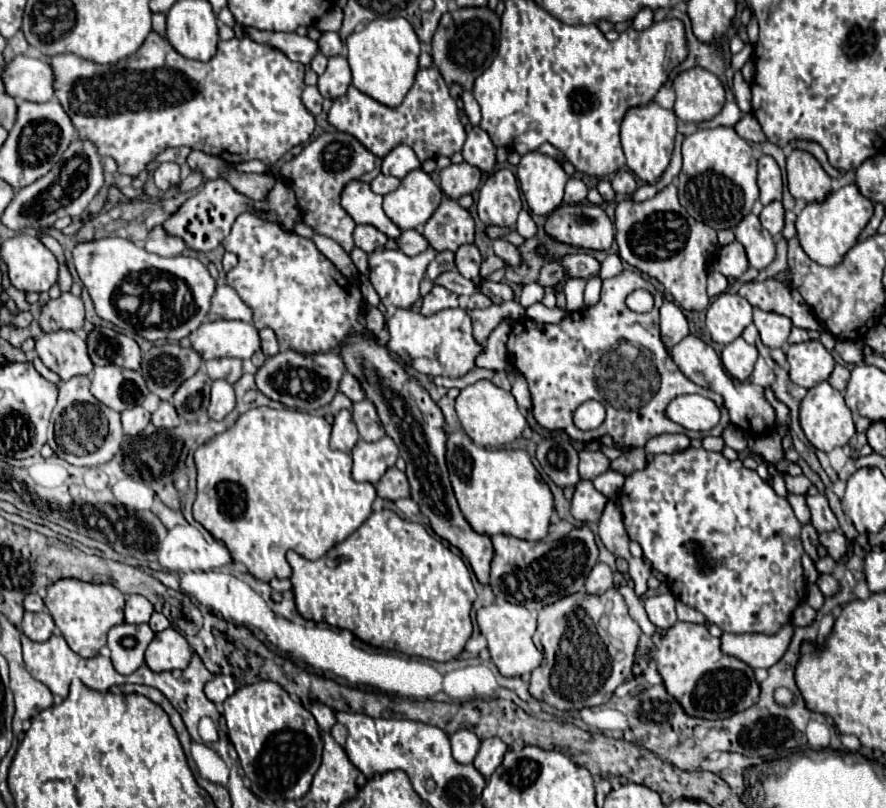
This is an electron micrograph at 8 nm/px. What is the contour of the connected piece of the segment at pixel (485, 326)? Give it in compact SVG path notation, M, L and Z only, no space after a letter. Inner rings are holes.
M512 300L502 304L492 304L489 310L469 310L473 320L473 336L477 344L485 344L489 334L501 324L501 318L525 318L526 309L519 302Z

